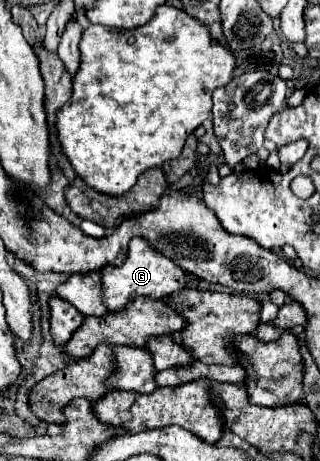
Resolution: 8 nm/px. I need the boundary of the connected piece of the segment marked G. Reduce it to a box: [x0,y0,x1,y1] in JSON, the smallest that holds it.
[101,237,185,309]

